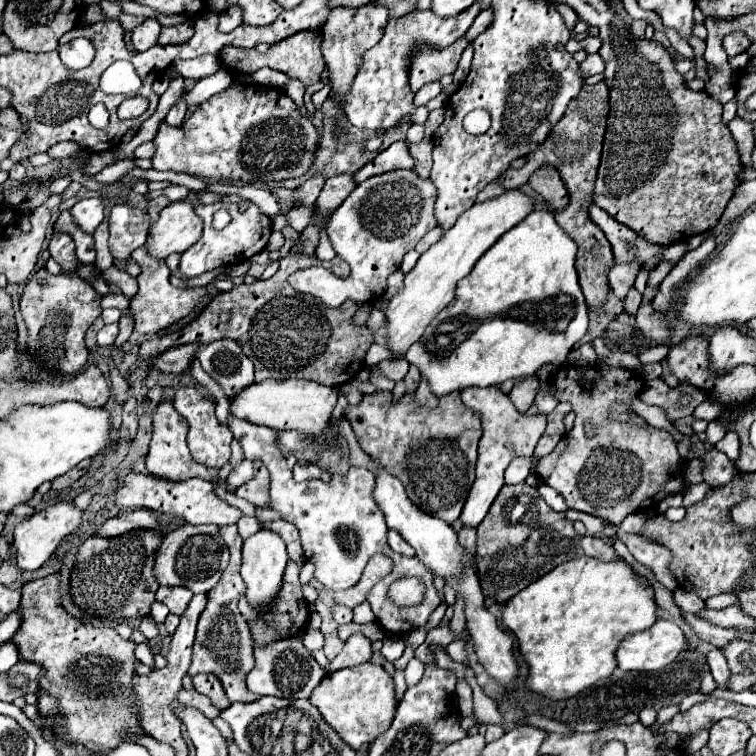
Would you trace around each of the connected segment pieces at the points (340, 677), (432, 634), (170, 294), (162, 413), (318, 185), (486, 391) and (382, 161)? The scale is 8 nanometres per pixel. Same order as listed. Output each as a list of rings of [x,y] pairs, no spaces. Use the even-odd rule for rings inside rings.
[[[370,662],[326,674],[322,684],[314,688],[310,702],[320,710],[322,718],[338,732],[338,736],[352,750],[360,750],[368,746],[374,738],[386,732],[396,714],[392,676],[382,666]]]
[[[436,626],[426,636],[426,642],[434,642],[440,646],[448,646],[452,640],[456,640],[456,636],[450,632],[450,626]]]
[[[144,248],[134,250],[132,252],[132,258],[142,266],[142,274],[138,276],[140,288],[138,288],[136,296],[130,300],[130,310],[132,310],[134,318],[136,318],[134,330],[138,334],[142,334],[142,336],[152,336],[158,330],[164,330],[164,328],[180,322],[182,318],[186,318],[198,306],[198,302],[208,292],[208,288],[200,288],[200,294],[194,294],[196,290],[192,290],[192,288],[186,288],[186,290],[174,288],[170,284],[170,270],[168,270],[166,262],[164,260],[154,260],[154,258],[146,256]]]
[[[164,398],[152,414],[152,442],[146,458],[148,472],[166,480],[186,480],[194,476],[204,480],[216,480],[216,474],[218,474],[216,468],[206,468],[190,458],[190,450],[186,446],[186,434],[188,434],[186,418],[176,412],[176,408],[172,406],[172,398]]]
[[[318,172],[318,174],[314,174],[310,180],[306,180],[300,188],[296,188],[295,190],[289,190],[276,184],[272,188],[272,194],[276,194],[276,198],[280,198],[280,200],[292,200],[294,204],[306,206],[306,204],[314,204],[316,202],[316,198],[318,198],[324,182],[326,182],[326,176],[322,176]]]
[[[466,388],[460,394],[462,394],[462,402],[466,404],[466,408],[480,414],[482,430],[484,430],[484,434],[480,438],[480,446],[478,446],[476,482],[468,494],[468,500],[464,504],[462,516],[460,516],[466,526],[478,526],[484,520],[484,516],[488,514],[488,508],[494,502],[494,498],[498,496],[500,488],[504,486],[504,470],[512,462],[512,458],[534,454],[534,446],[537,445],[546,428],[546,416],[544,414],[536,414],[536,416],[520,414],[514,408],[514,404],[510,404],[510,398],[506,394],[502,394],[498,388]],[[508,444],[512,444],[514,448],[512,450],[506,448]]]
[[[394,142],[392,146],[382,150],[372,162],[368,162],[358,172],[354,172],[352,178],[356,184],[360,184],[366,178],[372,178],[376,174],[384,174],[384,172],[398,170],[398,168],[412,168],[412,160],[408,154],[410,152],[406,152],[406,142]]]

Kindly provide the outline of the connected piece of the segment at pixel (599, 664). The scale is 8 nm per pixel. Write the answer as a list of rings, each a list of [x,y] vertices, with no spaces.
[[[582,556],[550,570],[542,576],[542,580],[528,584],[504,604],[502,624],[516,636],[520,654],[530,670],[526,692],[542,694],[552,700],[564,700],[576,696],[584,688],[590,688],[600,678],[610,676],[616,668],[614,648],[618,648],[620,640],[628,634],[646,630],[656,622],[654,590],[650,584],[640,584],[636,576],[638,574],[626,562],[600,562],[596,558]]]

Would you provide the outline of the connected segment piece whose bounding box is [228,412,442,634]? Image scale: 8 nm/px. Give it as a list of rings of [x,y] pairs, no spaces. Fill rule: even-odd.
[[[232,412],[228,416],[228,426],[232,428],[234,438],[240,440],[244,456],[248,460],[254,460],[254,458],[262,460],[266,468],[270,470],[270,508],[276,510],[280,518],[292,522],[300,530],[304,556],[316,566],[314,578],[334,592],[352,588],[354,584],[358,584],[366,562],[374,554],[384,554],[392,560],[394,568],[368,594],[368,602],[372,606],[372,612],[376,614],[378,624],[390,634],[408,634],[416,628],[422,628],[428,622],[430,614],[442,604],[442,600],[438,598],[438,592],[434,588],[432,572],[418,558],[408,558],[388,548],[388,542],[386,542],[388,526],[386,526],[380,506],[374,502],[374,496],[372,496],[372,490],[376,484],[374,474],[368,472],[366,468],[350,468],[346,476],[332,476],[330,482],[322,482],[322,480],[294,482],[292,470],[286,466],[286,458],[276,444],[278,440],[276,430],[236,418]],[[404,576],[416,576],[426,584],[426,602],[414,608],[396,608],[392,602],[388,602],[386,598],[388,586],[394,580],[404,578]]]

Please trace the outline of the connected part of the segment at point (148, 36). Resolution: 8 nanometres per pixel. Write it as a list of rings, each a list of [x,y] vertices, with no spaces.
[[[146,18],[142,24],[138,24],[132,30],[132,44],[138,52],[154,46],[158,42],[158,34],[162,30],[162,24],[156,18]]]

